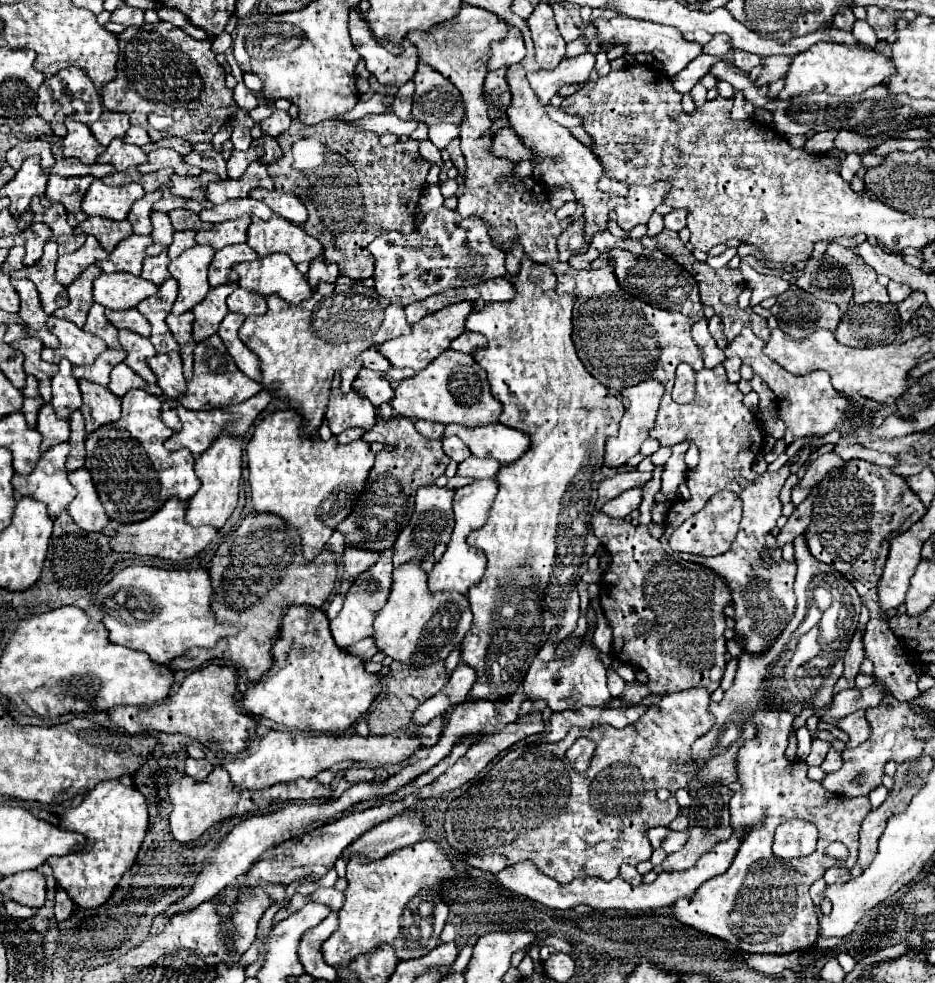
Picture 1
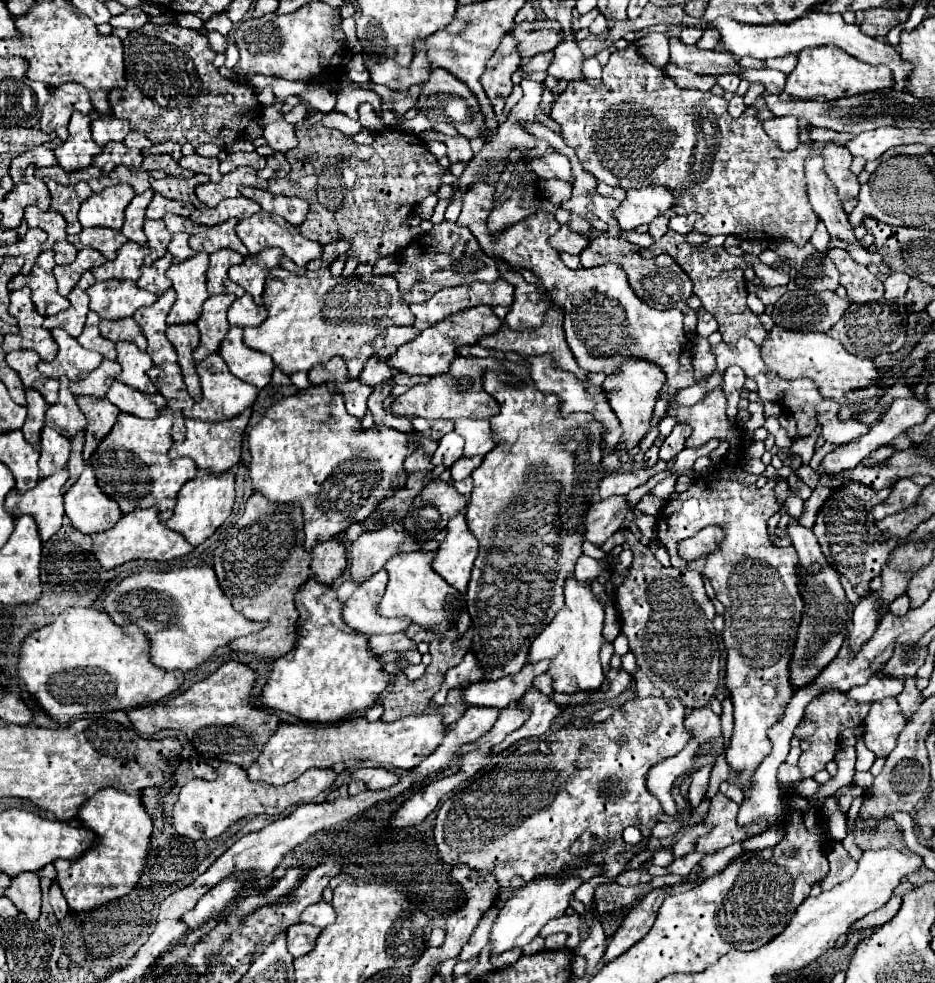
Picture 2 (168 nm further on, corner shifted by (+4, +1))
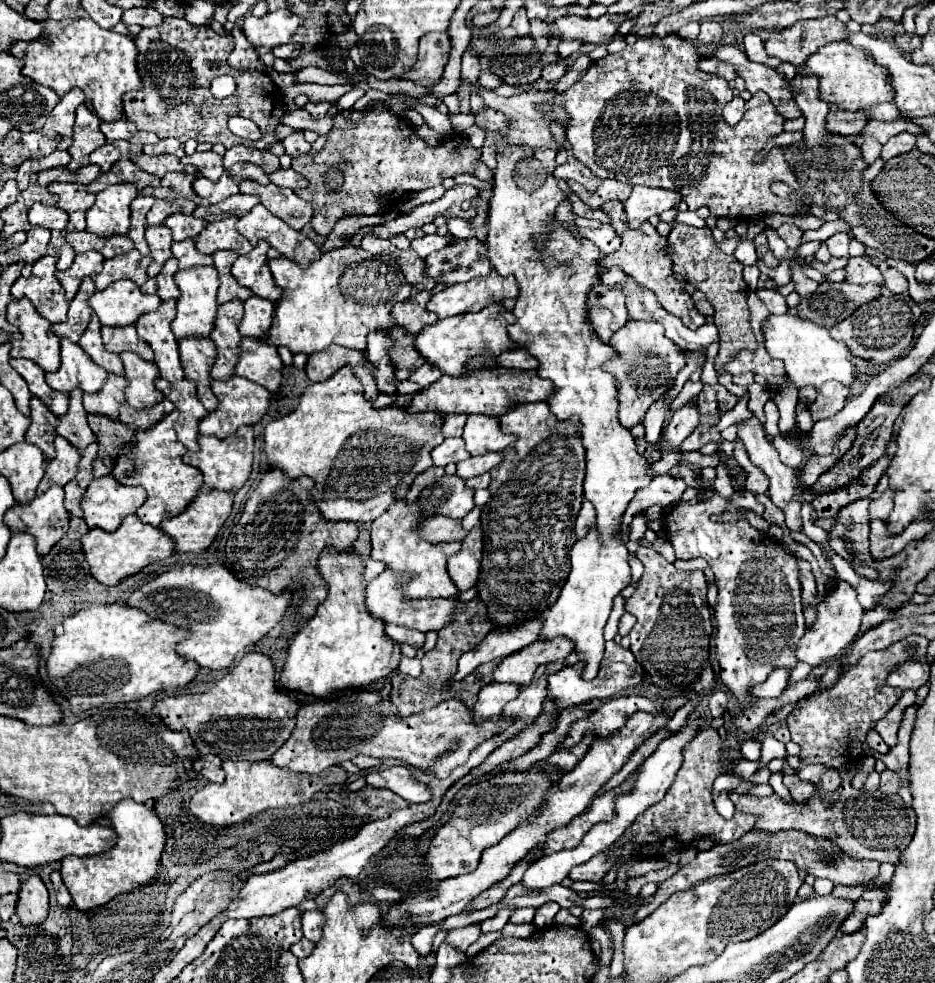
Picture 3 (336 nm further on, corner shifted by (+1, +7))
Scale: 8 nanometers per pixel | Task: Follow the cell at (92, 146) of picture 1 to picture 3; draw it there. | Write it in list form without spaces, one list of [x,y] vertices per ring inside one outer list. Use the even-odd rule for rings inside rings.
[[[82,104],[76,110],[76,124],[74,124],[74,136],[72,136],[72,146],[68,148],[72,162],[68,164],[70,170],[78,170],[82,166],[88,166],[88,156],[96,148],[100,148],[106,142],[106,136],[100,132],[102,120]]]

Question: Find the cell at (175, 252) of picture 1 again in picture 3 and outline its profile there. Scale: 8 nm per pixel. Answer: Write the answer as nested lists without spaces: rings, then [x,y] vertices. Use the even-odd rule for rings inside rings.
[[[194,238],[182,240],[182,242],[174,242],[172,244],[172,254],[178,260],[180,268],[190,268],[190,266],[210,266],[212,258],[198,252],[194,246]]]

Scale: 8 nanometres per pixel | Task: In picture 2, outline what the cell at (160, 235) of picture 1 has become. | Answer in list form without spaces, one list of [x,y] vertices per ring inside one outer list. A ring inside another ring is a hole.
[[[145,220],[143,230],[145,230],[145,236],[147,236],[147,246],[151,250],[145,264],[153,264],[155,260],[165,256],[167,244],[171,242],[171,234],[167,232],[163,220]]]

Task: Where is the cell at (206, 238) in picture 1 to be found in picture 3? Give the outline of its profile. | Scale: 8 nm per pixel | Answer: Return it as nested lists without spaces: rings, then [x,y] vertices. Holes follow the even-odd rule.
[[[230,216],[220,222],[210,222],[196,238],[196,248],[204,254],[214,254],[216,250],[234,250],[238,254],[248,254],[252,250],[252,244],[236,232],[236,220],[236,216]]]

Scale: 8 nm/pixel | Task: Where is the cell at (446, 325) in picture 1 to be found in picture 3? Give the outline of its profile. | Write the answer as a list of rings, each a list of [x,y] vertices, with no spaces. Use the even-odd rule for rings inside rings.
[[[490,304],[476,314],[452,316],[448,320],[438,320],[436,324],[424,328],[424,332],[416,336],[416,350],[428,364],[440,368],[442,374],[458,376],[476,366],[496,364],[492,360],[494,356],[498,356],[504,350],[516,348],[516,344],[512,344],[506,332],[508,324],[510,314],[506,312],[506,308],[502,304]]]

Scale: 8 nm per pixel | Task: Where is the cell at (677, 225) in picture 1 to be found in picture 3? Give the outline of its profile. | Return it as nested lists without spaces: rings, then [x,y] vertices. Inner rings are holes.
[[[698,208],[698,210],[694,210],[694,212],[678,212],[678,216],[676,216],[676,220],[678,222],[684,222],[684,224],[690,224],[690,226],[706,226],[706,218],[708,218],[708,208]]]

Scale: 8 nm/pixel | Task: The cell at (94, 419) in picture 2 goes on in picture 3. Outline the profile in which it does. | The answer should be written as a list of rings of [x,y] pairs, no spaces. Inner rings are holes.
[[[88,414],[88,424],[98,438],[98,456],[92,462],[94,476],[108,476],[112,460],[120,454],[124,440],[132,440],[132,430],[120,420],[112,420],[102,414]]]

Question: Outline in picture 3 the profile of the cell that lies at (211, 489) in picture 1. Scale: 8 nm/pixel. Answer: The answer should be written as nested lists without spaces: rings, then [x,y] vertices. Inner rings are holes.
[[[202,486],[200,492],[196,494],[196,498],[186,506],[186,510],[174,518],[164,520],[160,524],[160,528],[168,536],[172,536],[172,540],[176,542],[176,552],[202,552],[212,544],[220,526],[230,516],[230,510],[232,510],[232,494],[230,492],[210,490],[210,488]]]

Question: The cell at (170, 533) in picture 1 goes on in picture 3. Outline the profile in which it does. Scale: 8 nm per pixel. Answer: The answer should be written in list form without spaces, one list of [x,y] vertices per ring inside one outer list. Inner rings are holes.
[[[136,514],[126,516],[126,520],[120,524],[116,532],[106,532],[100,528],[92,528],[84,538],[82,538],[82,548],[86,562],[90,564],[90,572],[96,580],[102,584],[118,584],[122,578],[140,572],[140,568],[164,560],[176,552],[174,540],[160,528],[148,526],[140,522]]]

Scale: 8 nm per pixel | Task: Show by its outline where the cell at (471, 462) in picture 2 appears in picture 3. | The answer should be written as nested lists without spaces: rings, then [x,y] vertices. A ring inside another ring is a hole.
[[[486,452],[482,456],[470,456],[468,460],[456,464],[458,466],[456,476],[464,478],[464,480],[474,478],[474,476],[480,476],[484,472],[490,472],[500,460],[502,460],[502,456],[498,452]]]

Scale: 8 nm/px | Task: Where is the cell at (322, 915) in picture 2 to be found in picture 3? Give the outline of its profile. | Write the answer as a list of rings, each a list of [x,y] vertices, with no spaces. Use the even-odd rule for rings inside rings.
[[[308,910],[304,912],[304,920],[302,920],[302,932],[308,940],[318,942],[322,936],[322,928],[326,924],[326,916],[322,910]]]

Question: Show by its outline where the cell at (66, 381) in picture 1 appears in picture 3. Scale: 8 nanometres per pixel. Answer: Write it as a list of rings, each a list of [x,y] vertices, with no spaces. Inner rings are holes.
[[[74,388],[68,396],[70,396],[70,406],[68,406],[68,412],[64,416],[60,416],[56,434],[64,436],[78,450],[84,450],[90,442],[96,440],[96,436],[86,422],[86,410],[82,406],[82,392],[78,388]]]

